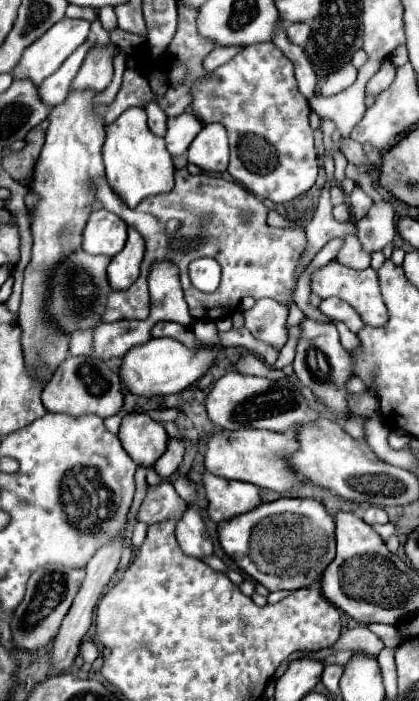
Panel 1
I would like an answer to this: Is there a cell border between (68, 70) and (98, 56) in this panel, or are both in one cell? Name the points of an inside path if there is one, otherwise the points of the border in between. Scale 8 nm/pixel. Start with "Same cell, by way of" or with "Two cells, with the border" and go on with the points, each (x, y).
Two cells, with the border (71, 93), (70, 84), (72, 80), (77, 76), (79, 69), (82, 69), (87, 53), (96, 44)

